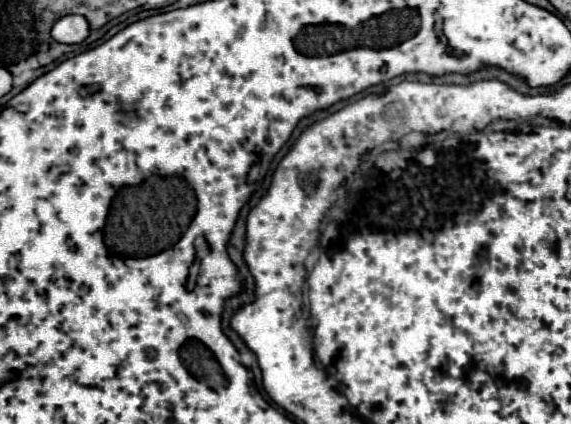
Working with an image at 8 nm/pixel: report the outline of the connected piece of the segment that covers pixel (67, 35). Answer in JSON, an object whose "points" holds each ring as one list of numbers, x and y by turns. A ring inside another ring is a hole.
{"points":[[63,16,53,24,51,36,61,44,79,44,89,36,89,24,83,16]]}

